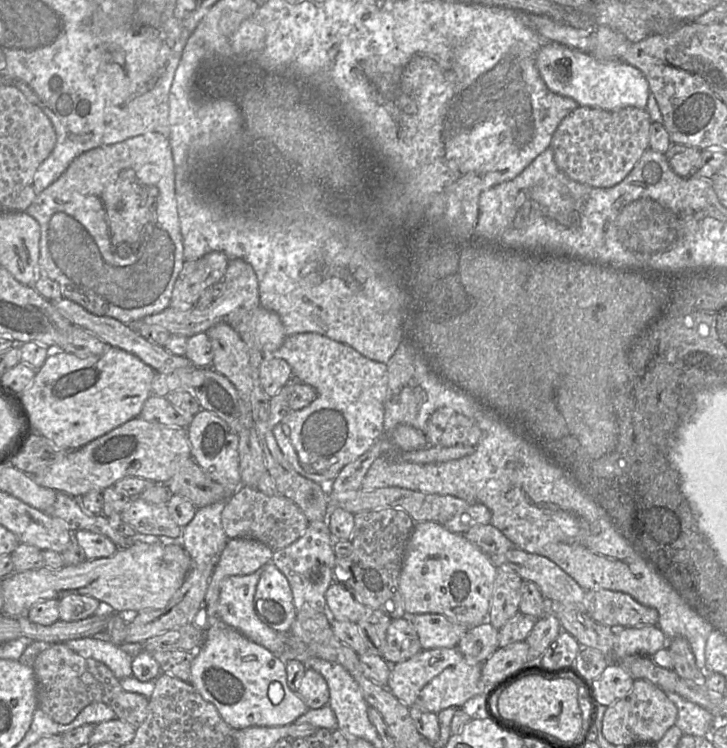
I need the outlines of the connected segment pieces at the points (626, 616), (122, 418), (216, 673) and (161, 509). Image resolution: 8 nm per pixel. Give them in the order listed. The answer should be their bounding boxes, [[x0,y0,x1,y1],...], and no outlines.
[[584,590,659,628],[20,347,156,450],[189,603,310,730],[120,499,182,539]]

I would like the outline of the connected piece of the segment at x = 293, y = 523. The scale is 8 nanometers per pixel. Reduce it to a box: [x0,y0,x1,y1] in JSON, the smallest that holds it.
[221,486,310,551]

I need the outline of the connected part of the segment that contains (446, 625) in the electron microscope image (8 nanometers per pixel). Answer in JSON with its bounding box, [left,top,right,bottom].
[403,613,470,649]

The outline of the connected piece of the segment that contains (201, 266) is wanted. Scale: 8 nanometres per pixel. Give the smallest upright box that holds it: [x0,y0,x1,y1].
[169,252,229,309]

